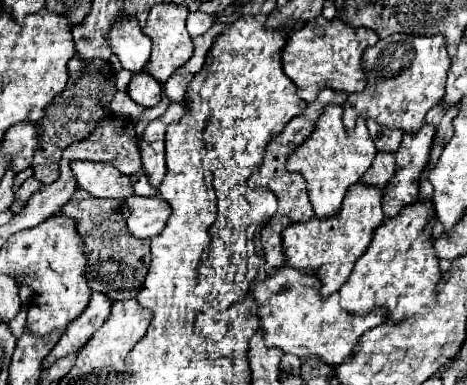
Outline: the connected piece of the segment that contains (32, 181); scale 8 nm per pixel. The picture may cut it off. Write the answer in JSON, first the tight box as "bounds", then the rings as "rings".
{"bounds":[16,178,42,200],"rings":[[[28,178],[18,190],[16,190],[16,200],[28,200],[36,190],[40,190],[42,188],[42,184],[36,180],[36,178]]]}

